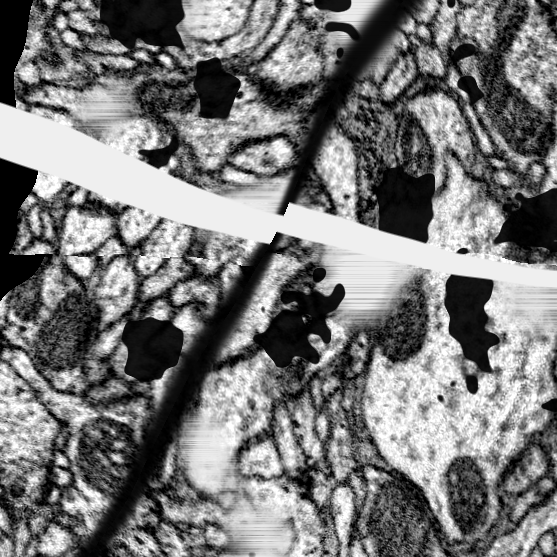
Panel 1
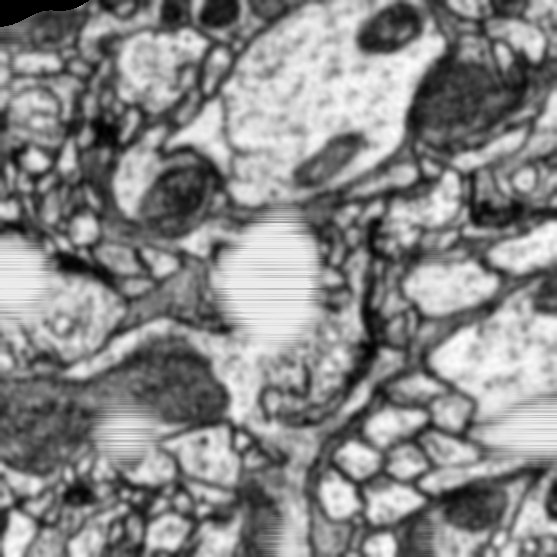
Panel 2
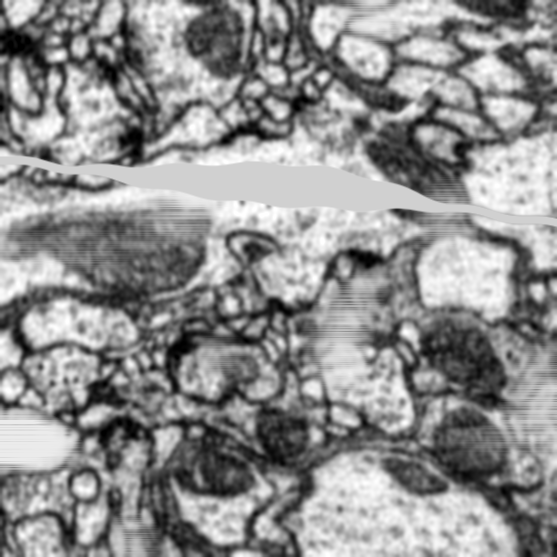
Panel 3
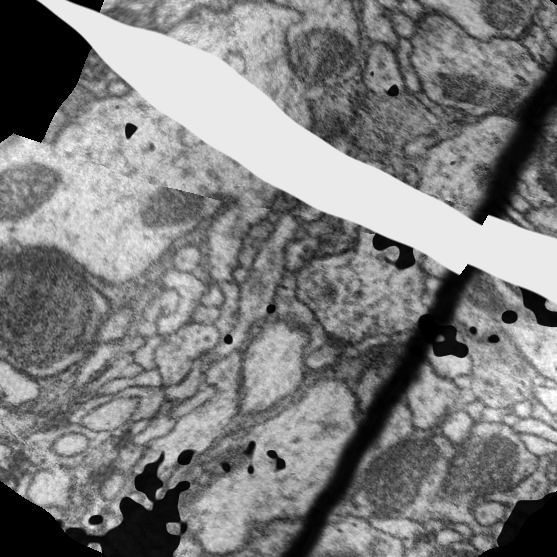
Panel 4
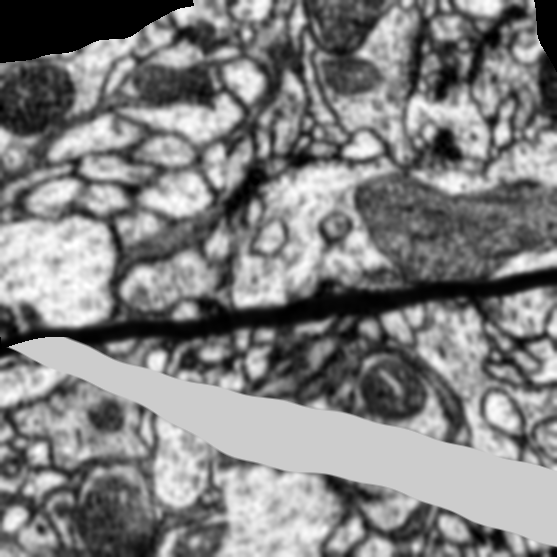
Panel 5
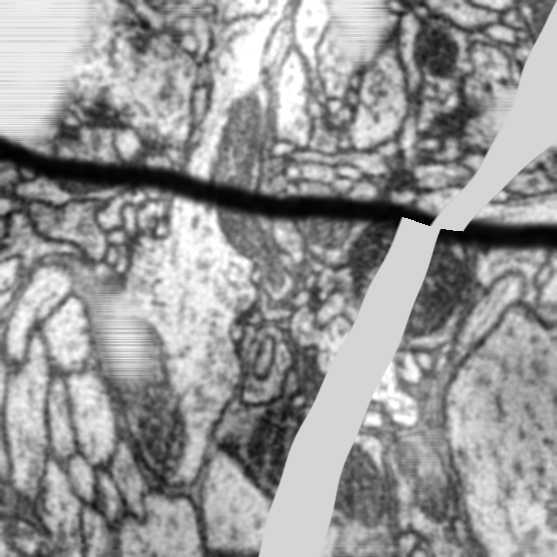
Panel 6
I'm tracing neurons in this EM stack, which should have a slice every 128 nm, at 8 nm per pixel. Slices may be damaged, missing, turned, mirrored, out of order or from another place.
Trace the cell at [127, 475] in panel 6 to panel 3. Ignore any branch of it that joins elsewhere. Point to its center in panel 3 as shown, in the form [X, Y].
[440, 142]

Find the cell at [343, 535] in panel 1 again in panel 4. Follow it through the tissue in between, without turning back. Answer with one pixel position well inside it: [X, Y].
[116, 326]

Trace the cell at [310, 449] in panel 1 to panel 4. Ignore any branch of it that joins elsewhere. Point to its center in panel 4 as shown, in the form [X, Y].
[203, 314]

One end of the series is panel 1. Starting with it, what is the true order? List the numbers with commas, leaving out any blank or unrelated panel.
1, 4, 2, 5, 3, 6

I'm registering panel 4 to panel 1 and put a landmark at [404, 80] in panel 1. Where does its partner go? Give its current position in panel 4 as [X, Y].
[392, 46]

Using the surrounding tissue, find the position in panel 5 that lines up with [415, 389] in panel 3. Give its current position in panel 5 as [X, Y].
[150, 456]

